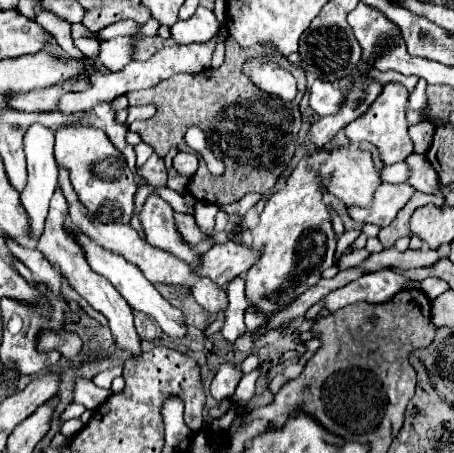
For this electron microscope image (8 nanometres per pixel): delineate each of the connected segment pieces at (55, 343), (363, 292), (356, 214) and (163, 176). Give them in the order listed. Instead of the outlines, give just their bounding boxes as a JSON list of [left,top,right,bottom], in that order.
[[39,330,81,358],[323,268,409,312],[347,184,415,226],[137,154,167,188]]

